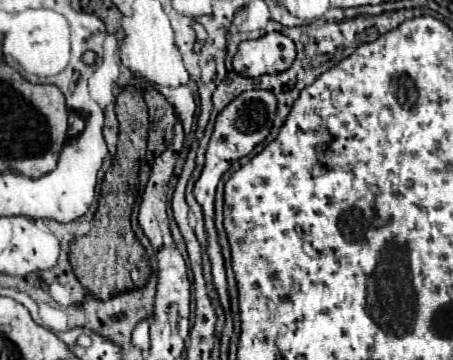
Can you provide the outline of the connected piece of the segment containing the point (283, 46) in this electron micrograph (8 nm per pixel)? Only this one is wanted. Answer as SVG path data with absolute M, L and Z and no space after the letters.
M266 33L254 41L242 41L232 65L238 75L260 77L286 71L294 59L296 47L290 37L282 33Z

